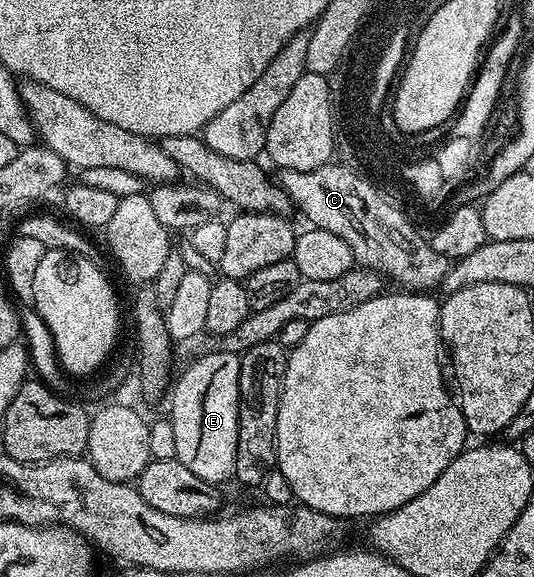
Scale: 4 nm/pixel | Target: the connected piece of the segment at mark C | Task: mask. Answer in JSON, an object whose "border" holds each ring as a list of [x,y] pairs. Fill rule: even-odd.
{"border":[[[327,163],[307,173],[281,170],[280,186],[290,196],[293,208],[299,209],[313,228],[340,235],[352,247],[354,260],[361,268],[374,269],[389,280],[391,277],[398,284],[395,286],[406,291],[437,290],[448,275],[451,258],[437,253],[429,240],[418,234],[417,227],[410,225],[401,207],[393,205],[378,185],[370,189],[366,182],[356,178],[354,167],[334,164]]]}

